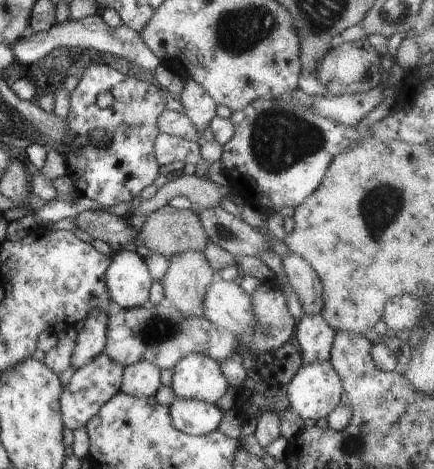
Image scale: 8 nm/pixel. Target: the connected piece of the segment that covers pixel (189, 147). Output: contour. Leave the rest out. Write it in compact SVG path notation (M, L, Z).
M160 132L155 139L155 158L161 166L171 164L173 161L182 161L186 165L192 163L196 166L202 159L200 146L201 143Z

